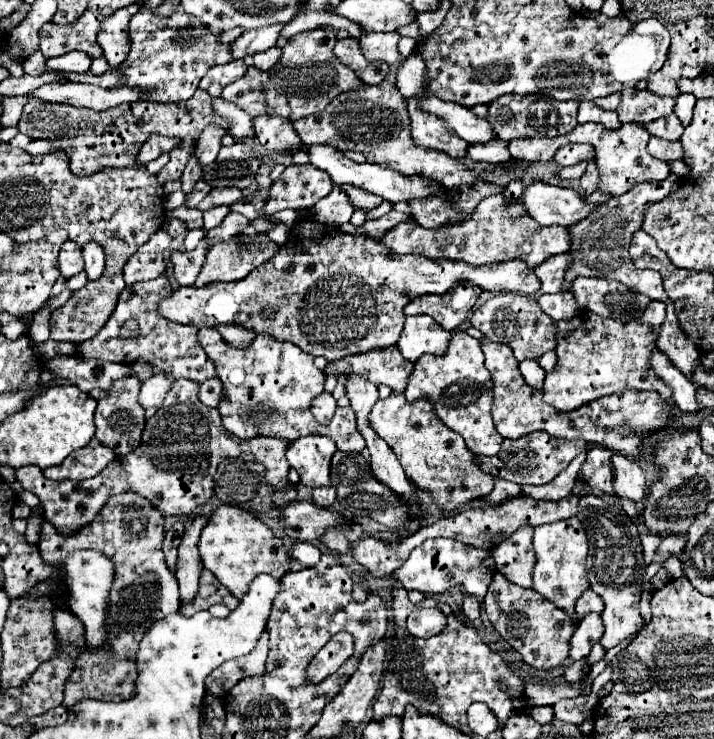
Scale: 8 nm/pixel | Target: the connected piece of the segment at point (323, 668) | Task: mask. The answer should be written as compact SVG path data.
M338 632L308 664L306 680L310 684L320 684L332 676L350 656L354 654L354 640L348 632Z

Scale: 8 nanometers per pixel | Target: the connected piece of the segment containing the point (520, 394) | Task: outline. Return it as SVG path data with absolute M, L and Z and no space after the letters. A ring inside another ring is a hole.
M482 340L482 350L486 354L486 368L494 380L494 406L492 418L496 430L502 438L520 438L534 430L544 430L554 438L582 438L590 444L604 444L606 448L620 452L626 458L640 460L642 454L642 440L658 430L680 428L682 424L676 420L672 408L674 402L666 402L660 398L658 392L650 390L622 390L610 396L602 396L584 404L582 408L562 416L562 412L554 412L542 400L542 390L530 388L518 370L518 362L512 354L512 348L506 344L496 344L490 340Z

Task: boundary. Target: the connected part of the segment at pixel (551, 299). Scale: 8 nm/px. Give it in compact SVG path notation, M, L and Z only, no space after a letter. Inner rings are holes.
M556 292L556 294L542 294L538 298L540 308L544 308L544 312L552 318L552 320L570 320L578 314L578 306L574 300L572 292Z

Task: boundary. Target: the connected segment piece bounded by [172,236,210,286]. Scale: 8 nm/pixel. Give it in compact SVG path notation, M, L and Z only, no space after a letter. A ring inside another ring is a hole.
M204 236L194 250L182 252L182 254L178 254L178 252L172 254L174 276L176 276L180 286L192 286L194 284L194 280L196 280L202 264L204 264L204 258L208 254L208 248L210 248L210 244L208 244L208 238Z

